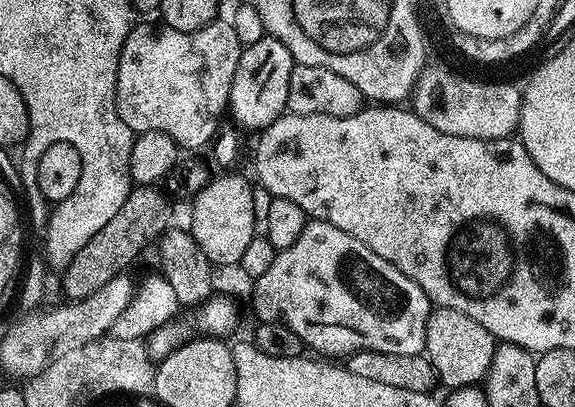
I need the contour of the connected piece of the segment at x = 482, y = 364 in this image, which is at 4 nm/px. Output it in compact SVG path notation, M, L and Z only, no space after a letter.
M435 306L431 310L426 326L426 350L424 354L427 359L432 361L438 374L438 382L443 388L445 386L446 389L473 387L481 384L485 380L486 370L490 367L495 346L494 336L488 333L488 329L484 329L484 325L480 325L480 321L472 321L472 317L468 317L468 313L460 313L460 309L440 306Z

